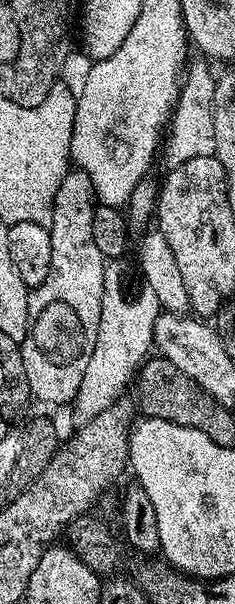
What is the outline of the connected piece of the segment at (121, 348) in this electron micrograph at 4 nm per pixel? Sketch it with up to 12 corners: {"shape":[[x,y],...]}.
{"shape":[[105,266],[94,353],[74,400],[88,423],[153,350],[162,313],[146,286]]}

